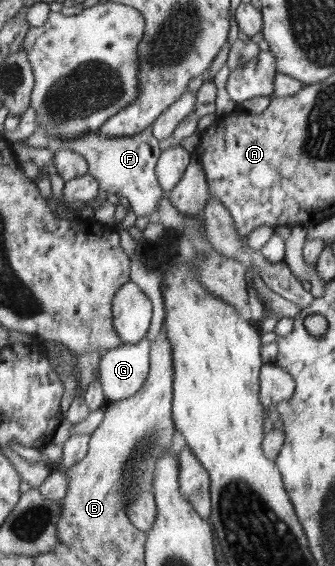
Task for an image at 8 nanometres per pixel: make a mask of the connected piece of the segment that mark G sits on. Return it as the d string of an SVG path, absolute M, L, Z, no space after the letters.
M150 341L123 343L100 357L98 380L108 402L117 402L141 390L150 374Z

